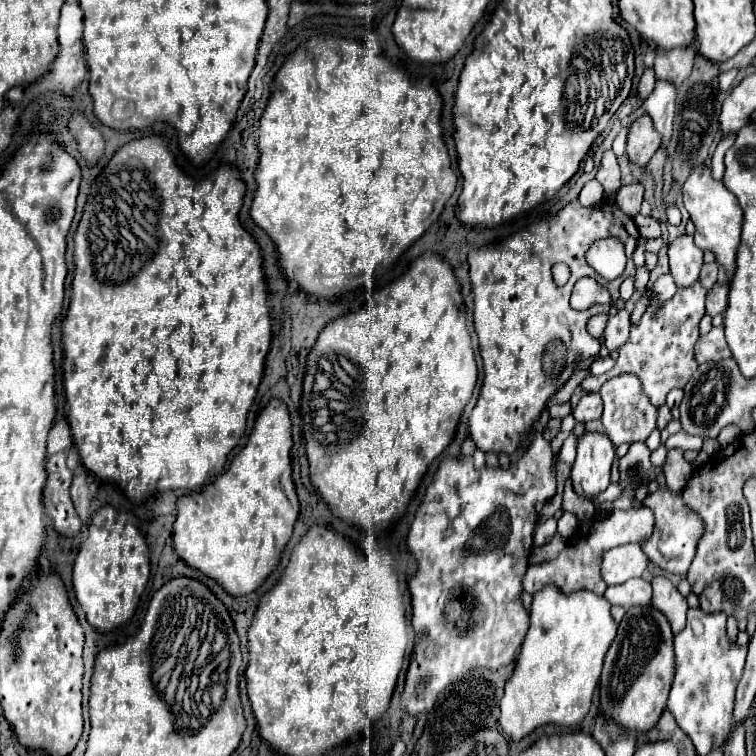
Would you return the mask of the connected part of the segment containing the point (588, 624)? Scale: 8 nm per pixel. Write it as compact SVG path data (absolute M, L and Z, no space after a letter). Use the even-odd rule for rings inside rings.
M554 585L538 591L530 605L530 629L500 701L502 733L518 741L542 725L578 725L590 709L604 655L614 637L616 623L610 619L610 603L604 597L592 591L564 593Z

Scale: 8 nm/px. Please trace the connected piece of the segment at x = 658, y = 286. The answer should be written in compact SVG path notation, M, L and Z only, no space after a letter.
M668 273L668 275L662 275L662 277L654 283L652 295L658 295L662 301L668 301L668 299L672 299L672 297L674 297L676 289L678 289L678 287L676 287L676 283L674 283L672 275Z

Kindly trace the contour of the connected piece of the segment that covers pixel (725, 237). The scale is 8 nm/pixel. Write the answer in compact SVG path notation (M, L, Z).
M700 165L690 173L682 191L684 191L686 211L690 213L690 219L696 225L694 243L702 251L714 253L716 263L726 271L726 283L730 283L736 271L736 251L738 251L740 227L742 227L742 211L738 199L730 191L726 191L722 181L714 181L710 177L710 169L706 165Z

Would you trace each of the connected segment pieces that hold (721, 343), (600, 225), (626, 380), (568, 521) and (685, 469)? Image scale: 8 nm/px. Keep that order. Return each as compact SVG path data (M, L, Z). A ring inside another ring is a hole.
M712 327L708 335L700 337L696 343L696 361L706 363L706 361L722 361L732 357L726 339L724 339L724 327Z
M578 199L570 201L562 211L556 215L542 215L526 229L522 229L502 243L472 247L468 251L468 265L470 265L470 283L474 293L474 327L480 343L480 355L484 363L484 379L480 387L478 401L470 413L468 429L470 437L482 451L508 451L512 453L518 443L522 441L524 433L530 429L534 419L544 409L548 397L556 393L572 375L578 357L592 357L600 351L600 341L592 337L586 329L590 317L606 313L606 307L600 303L594 303L592 307L584 311L574 311L570 307L570 295L578 279L584 275L590 275L590 267L584 261L584 251L590 247L592 241L604 239L604 237L618 237L626 247L628 265L622 273L622 279L616 281L604 281L604 287L608 289L612 303L618 301L618 287L624 279L634 277L634 261L632 253L638 243L638 227L634 219L620 211L620 207L612 199L602 199L594 207L582 207ZM556 263L566 263L570 267L570 279L566 285L558 287L552 277L552 267Z
M620 375L610 379L602 385L600 397L604 401L602 423L606 427L606 435L616 447L622 443L644 443L648 435L656 429L656 407L646 399L646 395L640 389L640 381L634 375Z
M566 511L557 522L557 530L564 539L570 539L578 530L578 517Z
M680 449L669 450L666 465L662 467L666 487L672 493L682 493L686 483L690 481L690 475L692 475L692 465L684 460L683 455L684 452Z

